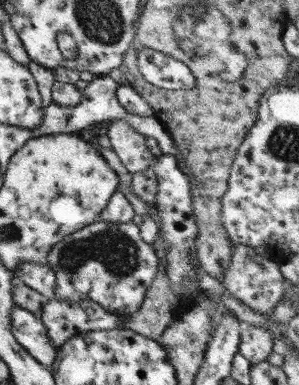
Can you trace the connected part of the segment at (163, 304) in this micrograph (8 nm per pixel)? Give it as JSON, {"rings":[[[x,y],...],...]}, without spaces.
{"rings":[[[158,261],[157,274],[146,290],[141,306],[126,316],[121,328],[132,330],[141,336],[157,340],[160,334],[173,321],[173,308],[177,306],[167,277],[165,261]]]}

